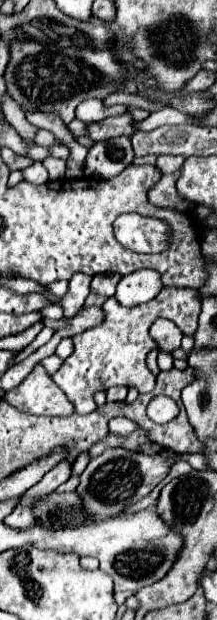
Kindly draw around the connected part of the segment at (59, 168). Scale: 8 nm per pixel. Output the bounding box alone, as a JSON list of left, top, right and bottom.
[43,157,65,181]

